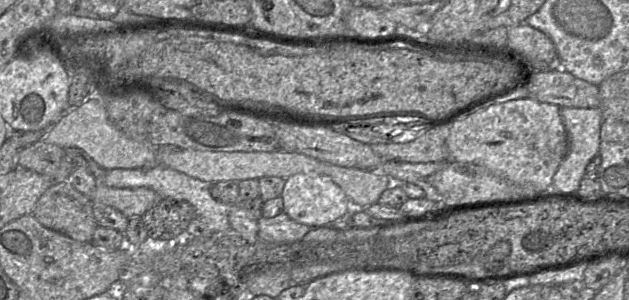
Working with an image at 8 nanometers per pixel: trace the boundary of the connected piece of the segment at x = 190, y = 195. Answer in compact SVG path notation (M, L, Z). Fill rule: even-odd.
M164 165L154 168L112 169L106 171L103 181L99 183L114 188L146 187L155 191L162 199L187 201L195 208L196 218L203 221L211 232L221 232L230 228L228 215L231 205L221 203L212 197L210 193L212 183L190 177Z

